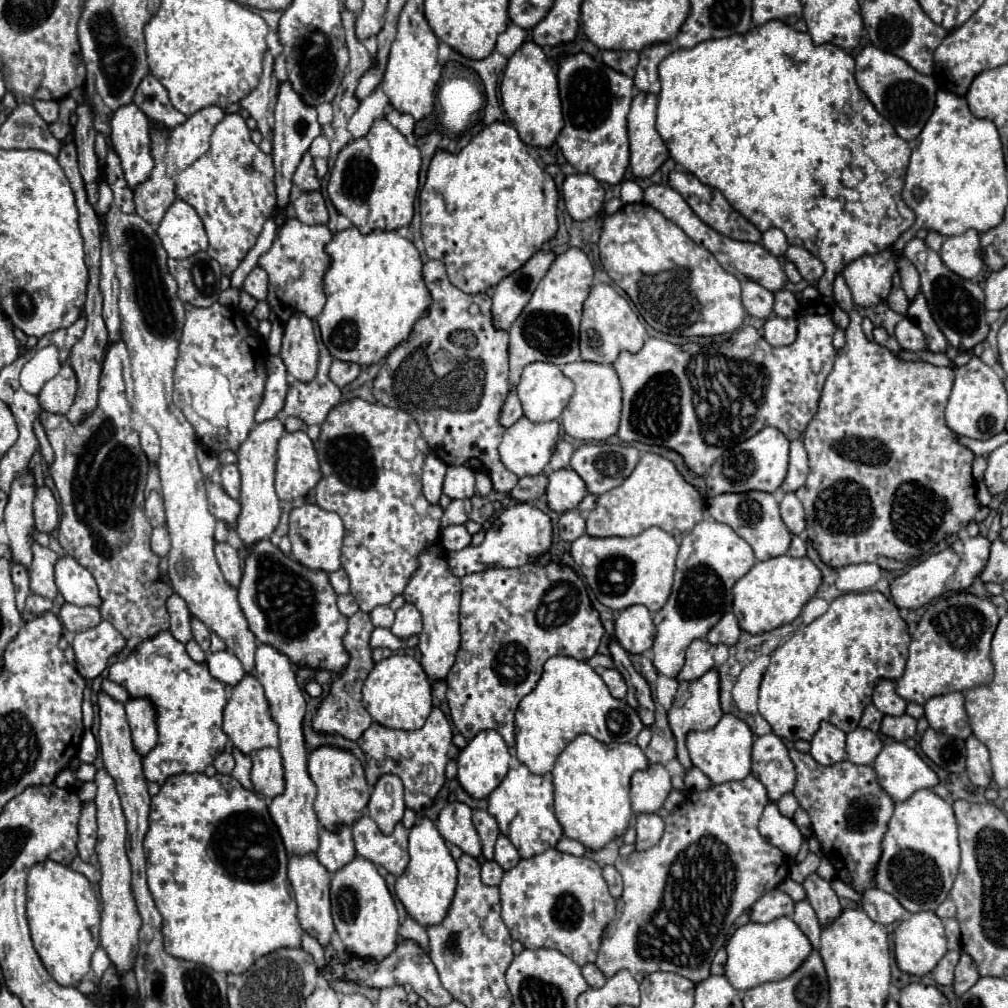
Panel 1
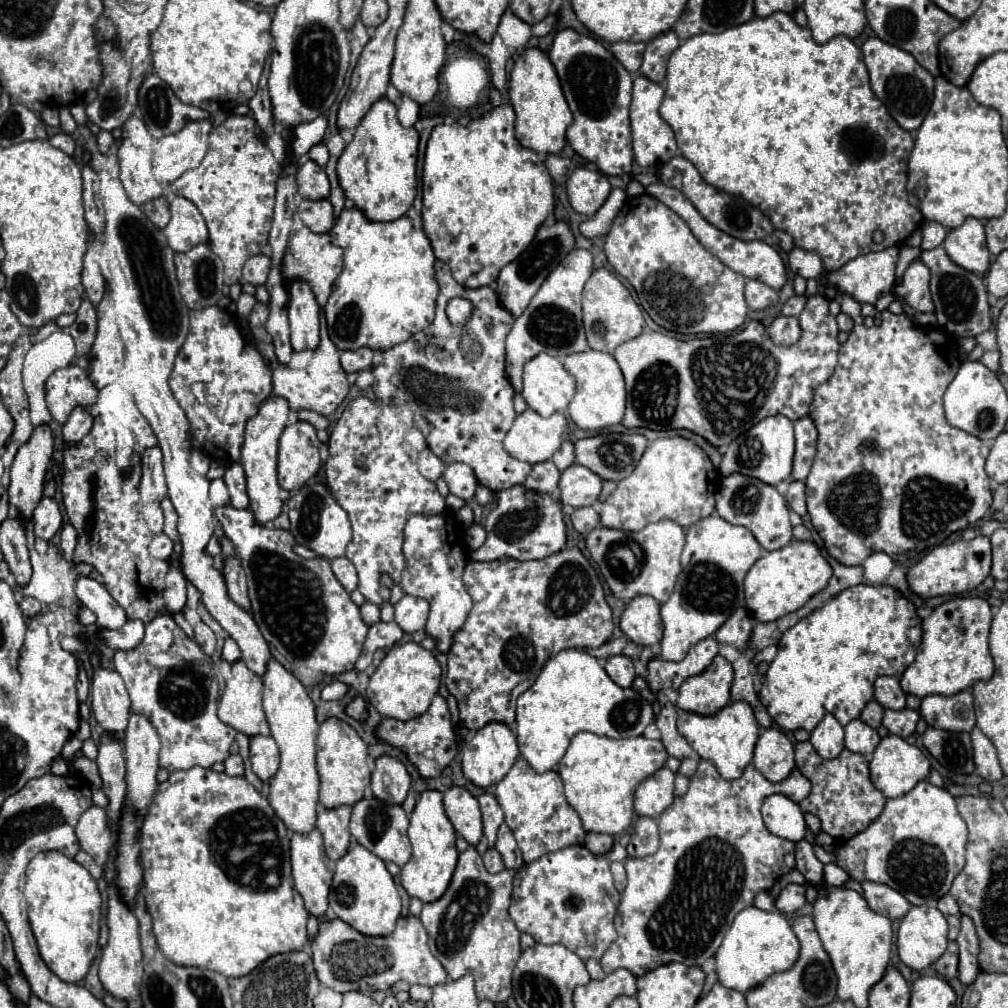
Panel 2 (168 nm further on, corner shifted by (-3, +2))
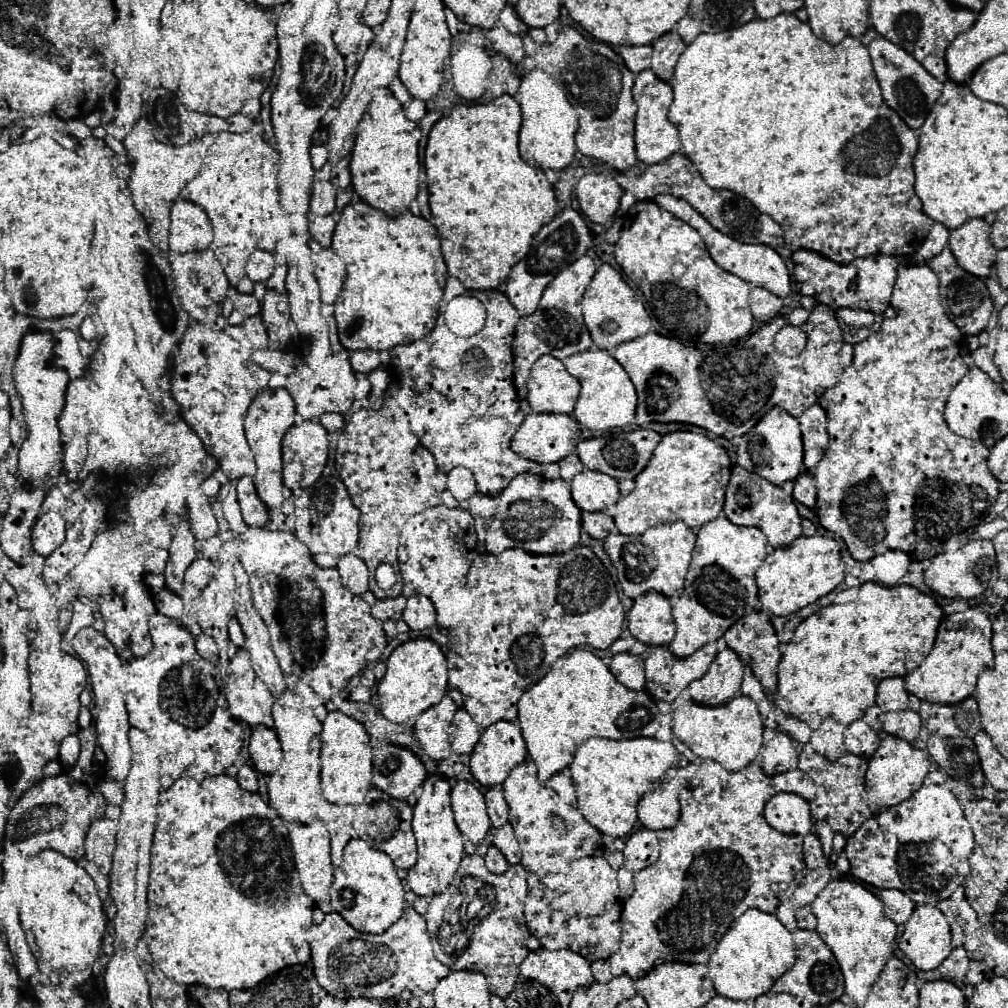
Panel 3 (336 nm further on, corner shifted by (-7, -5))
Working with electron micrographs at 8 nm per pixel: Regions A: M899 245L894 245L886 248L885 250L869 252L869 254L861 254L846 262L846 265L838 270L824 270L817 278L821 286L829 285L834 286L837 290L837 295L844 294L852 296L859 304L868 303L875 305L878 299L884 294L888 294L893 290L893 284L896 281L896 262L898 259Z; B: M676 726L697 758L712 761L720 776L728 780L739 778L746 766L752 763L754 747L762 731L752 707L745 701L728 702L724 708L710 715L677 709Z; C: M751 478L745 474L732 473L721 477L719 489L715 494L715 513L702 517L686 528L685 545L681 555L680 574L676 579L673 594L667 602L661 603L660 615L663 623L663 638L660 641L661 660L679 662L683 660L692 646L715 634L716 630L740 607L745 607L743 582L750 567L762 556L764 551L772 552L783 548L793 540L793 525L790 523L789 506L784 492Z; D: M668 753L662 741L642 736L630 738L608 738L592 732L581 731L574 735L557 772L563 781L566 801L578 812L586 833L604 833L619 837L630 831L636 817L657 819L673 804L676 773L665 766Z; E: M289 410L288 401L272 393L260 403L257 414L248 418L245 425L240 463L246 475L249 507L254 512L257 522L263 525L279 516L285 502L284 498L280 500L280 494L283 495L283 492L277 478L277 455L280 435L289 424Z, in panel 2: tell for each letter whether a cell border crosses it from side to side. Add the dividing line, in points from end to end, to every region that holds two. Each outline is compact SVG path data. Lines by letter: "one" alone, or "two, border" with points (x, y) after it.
A: one
B: one
C: two, border (716, 511), (721, 517), (731, 523), (745, 525), (764, 550)
D: two, border (664, 765), (651, 773), (633, 792), (632, 803), (636, 816)
E: one

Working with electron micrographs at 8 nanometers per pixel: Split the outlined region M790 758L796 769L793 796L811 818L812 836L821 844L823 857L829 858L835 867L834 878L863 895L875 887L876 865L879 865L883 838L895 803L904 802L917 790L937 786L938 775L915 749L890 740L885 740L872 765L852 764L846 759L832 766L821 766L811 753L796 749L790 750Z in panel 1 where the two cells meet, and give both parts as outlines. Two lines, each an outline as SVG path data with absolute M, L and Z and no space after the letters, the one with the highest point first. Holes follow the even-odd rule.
M885 740L872 766L881 788L895 803L904 802L917 790L931 789L940 782L936 772L904 742Z
M796 749L790 750L790 758L796 769L793 796L799 801L800 808L811 818L812 836L821 844L823 857L829 858L835 867L834 878L863 895L868 889L875 887L876 865L879 865L883 838L895 809L894 800L881 788L872 765L852 764L846 759L832 766L821 766L811 753L798 752Z

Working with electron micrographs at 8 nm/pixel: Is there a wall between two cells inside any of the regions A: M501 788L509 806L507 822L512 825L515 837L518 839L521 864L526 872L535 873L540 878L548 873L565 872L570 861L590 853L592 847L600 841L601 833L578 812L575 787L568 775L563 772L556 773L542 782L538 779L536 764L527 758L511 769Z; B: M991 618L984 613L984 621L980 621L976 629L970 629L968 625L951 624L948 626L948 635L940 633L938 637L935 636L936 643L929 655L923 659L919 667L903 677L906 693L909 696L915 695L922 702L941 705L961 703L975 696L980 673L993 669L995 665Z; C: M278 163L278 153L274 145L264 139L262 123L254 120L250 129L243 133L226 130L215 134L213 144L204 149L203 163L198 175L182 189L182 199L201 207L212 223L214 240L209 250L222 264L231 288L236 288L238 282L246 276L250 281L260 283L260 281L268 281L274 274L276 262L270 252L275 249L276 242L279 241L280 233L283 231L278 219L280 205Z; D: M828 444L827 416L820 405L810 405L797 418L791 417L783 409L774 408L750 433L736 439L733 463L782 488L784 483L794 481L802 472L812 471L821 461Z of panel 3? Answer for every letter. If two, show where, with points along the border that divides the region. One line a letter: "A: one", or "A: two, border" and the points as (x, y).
A: one
B: one
C: two, border (269, 252), (267, 250), (255, 250), (247, 258), (244, 267), (246, 275)
D: two, border (797, 418), (802, 452), (801, 465), (805, 471)

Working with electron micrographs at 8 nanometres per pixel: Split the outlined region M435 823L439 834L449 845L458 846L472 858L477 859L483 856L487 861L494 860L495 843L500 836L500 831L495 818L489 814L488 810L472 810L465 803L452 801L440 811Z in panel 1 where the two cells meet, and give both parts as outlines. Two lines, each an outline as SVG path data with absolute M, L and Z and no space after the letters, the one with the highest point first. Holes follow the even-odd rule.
M452 801L440 811L436 827L449 845L458 846L472 858L482 856L482 844L472 821L472 808L467 804Z
M475 809L472 810L472 821L481 840L482 856L487 861L494 860L495 843L500 836L495 818L486 809Z

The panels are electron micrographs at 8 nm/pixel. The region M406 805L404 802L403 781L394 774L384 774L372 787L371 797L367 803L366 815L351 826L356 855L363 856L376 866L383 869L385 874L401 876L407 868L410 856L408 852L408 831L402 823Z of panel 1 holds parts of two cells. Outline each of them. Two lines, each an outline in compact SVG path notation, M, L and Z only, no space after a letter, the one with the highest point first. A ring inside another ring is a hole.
M394 774L380 776L372 787L366 816L377 823L381 833L389 835L393 833L395 825L402 823L405 812L403 781Z
M364 815L351 826L356 855L363 856L385 874L401 876L407 868L410 856L408 852L408 831L403 823L398 823L393 833L384 835L379 831L377 823Z

